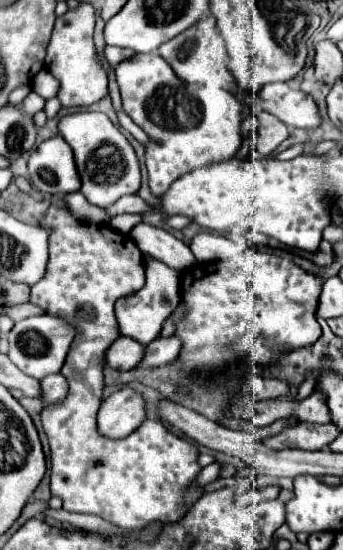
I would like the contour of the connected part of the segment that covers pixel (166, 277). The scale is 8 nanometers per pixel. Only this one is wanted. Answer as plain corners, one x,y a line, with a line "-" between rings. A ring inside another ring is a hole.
147,257
147,283
141,291
137,291
135,295
123,297
119,299
119,303
115,303
115,313
117,313
117,321
119,321
119,331
121,335
139,339
139,343
147,345
153,339
159,337
163,321
175,311
175,307
181,301
181,273
163,265
157,259

